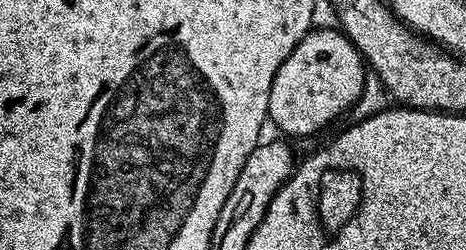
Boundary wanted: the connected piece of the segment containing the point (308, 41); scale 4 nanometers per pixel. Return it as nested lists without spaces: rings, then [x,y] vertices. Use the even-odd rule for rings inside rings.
[[[319,27],[307,32],[291,49],[271,81],[268,118],[272,126],[274,123],[289,135],[313,135],[323,130],[332,119],[355,106],[365,91],[367,64],[353,42],[340,29]]]

